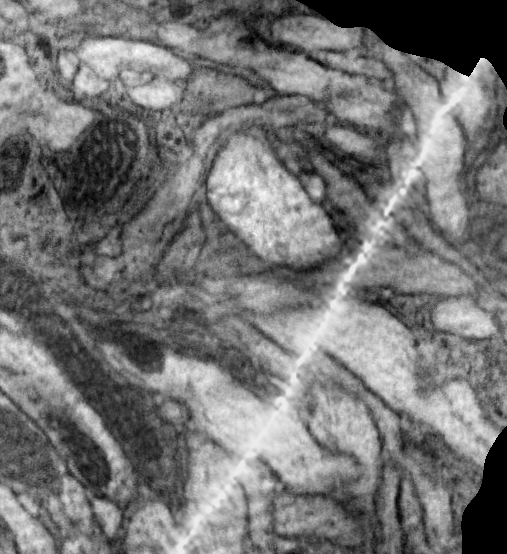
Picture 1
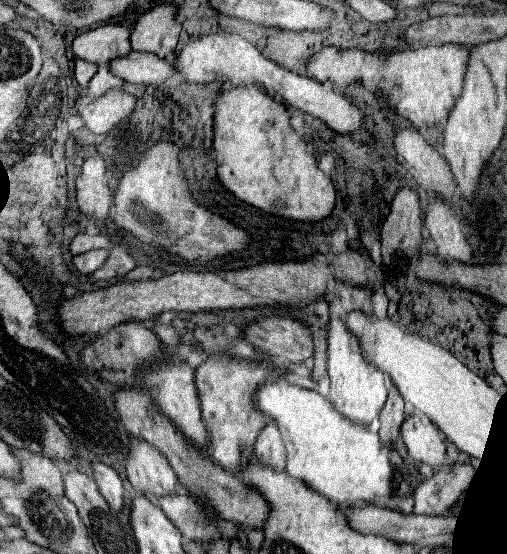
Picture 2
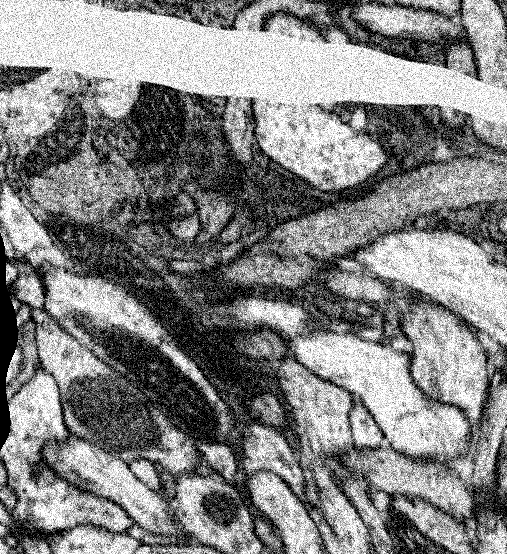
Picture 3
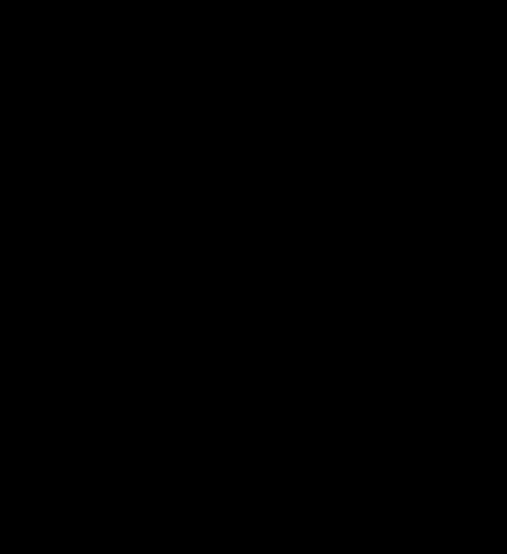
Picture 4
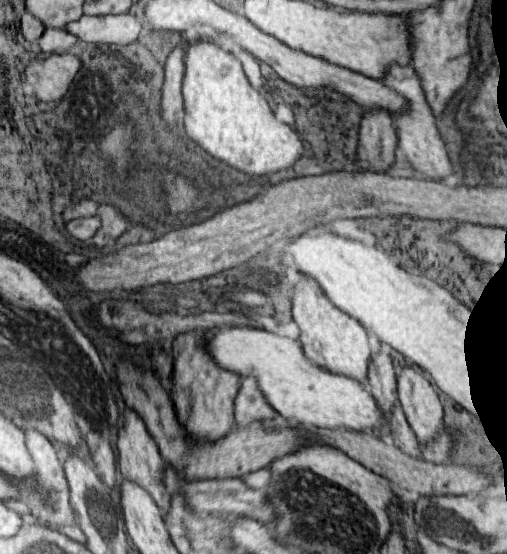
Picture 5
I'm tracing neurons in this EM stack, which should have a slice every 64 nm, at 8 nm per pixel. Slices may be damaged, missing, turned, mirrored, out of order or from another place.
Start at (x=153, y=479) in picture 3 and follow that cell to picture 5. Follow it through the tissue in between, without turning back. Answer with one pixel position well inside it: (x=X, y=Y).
(x=49, y=499)

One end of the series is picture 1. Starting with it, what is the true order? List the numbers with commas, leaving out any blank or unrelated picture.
1, 3, 5, 2

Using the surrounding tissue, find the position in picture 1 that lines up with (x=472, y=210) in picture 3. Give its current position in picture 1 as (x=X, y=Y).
(x=415, y=298)

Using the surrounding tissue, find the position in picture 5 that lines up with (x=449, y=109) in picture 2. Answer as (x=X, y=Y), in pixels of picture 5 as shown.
(x=414, y=63)

